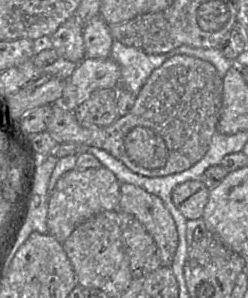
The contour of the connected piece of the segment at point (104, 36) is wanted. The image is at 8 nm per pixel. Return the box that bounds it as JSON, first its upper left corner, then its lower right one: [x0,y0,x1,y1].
[83,16,113,59]

